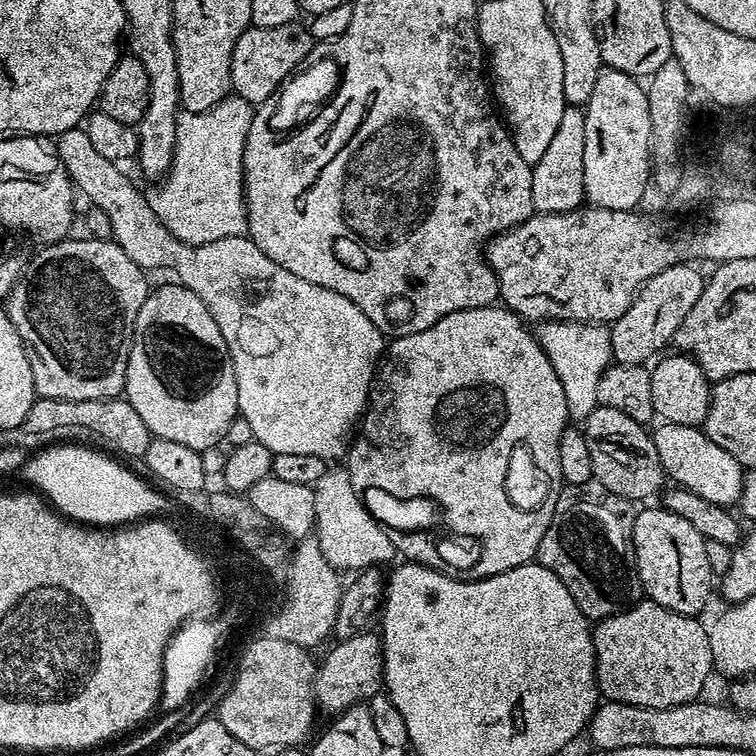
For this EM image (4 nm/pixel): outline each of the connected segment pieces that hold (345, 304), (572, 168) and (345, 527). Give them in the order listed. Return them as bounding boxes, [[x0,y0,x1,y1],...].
[[54,126,386,462],[532,106,586,214],[313,469,398,570]]

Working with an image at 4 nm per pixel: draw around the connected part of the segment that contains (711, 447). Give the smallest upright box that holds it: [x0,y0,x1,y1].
[652,424,745,506]

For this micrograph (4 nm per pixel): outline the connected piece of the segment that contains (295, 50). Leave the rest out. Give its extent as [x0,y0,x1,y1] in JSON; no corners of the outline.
[230,22,313,106]

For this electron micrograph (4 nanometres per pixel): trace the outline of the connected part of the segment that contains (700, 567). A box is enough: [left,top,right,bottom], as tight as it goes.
[632,506,714,617]

